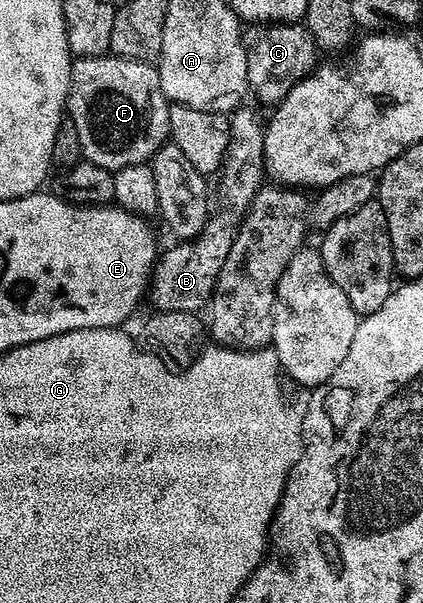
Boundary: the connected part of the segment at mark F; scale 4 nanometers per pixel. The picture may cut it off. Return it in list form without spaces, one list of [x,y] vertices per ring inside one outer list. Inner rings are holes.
[[[107,53],[88,57],[87,59],[75,58],[70,64],[70,92],[66,98],[66,111],[68,112],[69,122],[76,125],[76,133],[80,133],[80,145],[82,146],[82,157],[87,163],[95,163],[103,167],[105,171],[115,172],[137,163],[149,164],[154,158],[154,154],[160,150],[162,144],[170,139],[170,109],[166,94],[160,89],[160,77],[158,76],[157,66],[153,63],[141,63],[131,59],[122,59],[120,56]]]

